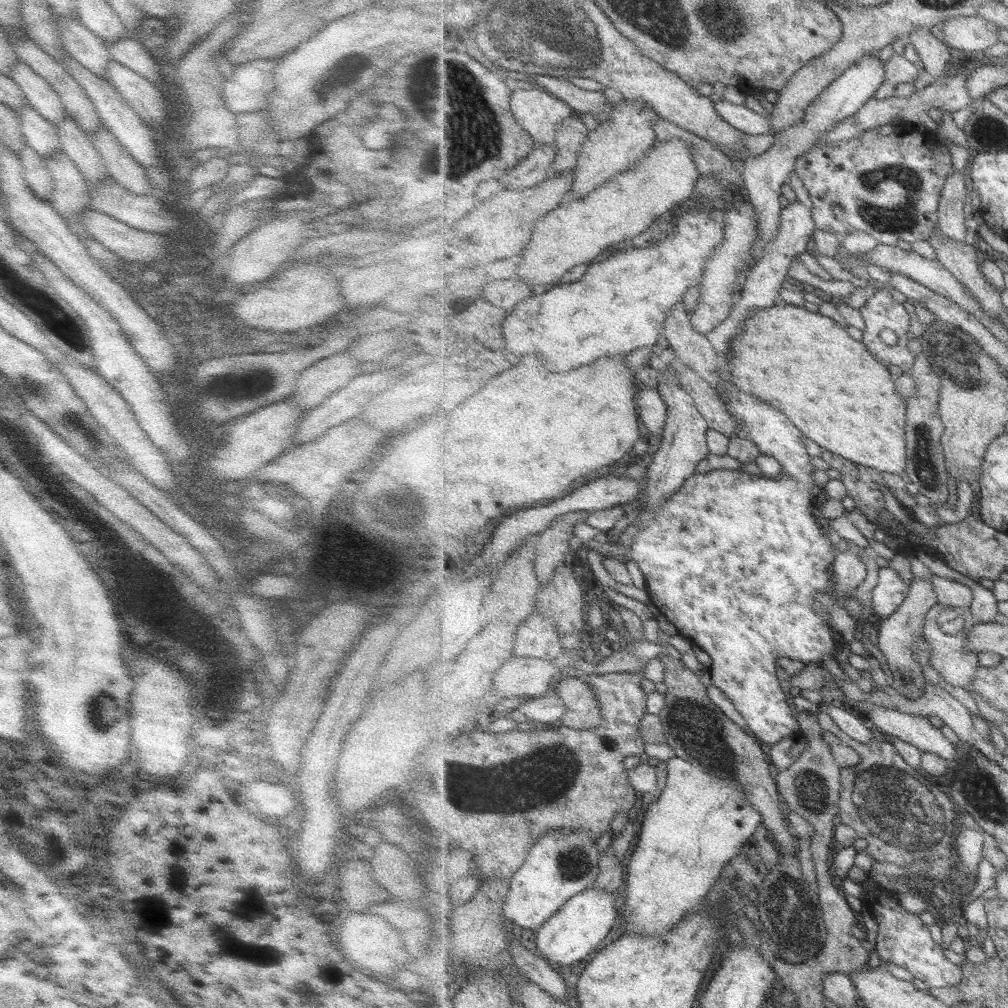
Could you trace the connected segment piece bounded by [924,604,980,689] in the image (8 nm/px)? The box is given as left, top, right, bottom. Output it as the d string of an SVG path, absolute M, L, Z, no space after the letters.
M937 604L926 616L926 623L924 626L924 637L931 643L932 646L932 668L939 672L943 679L943 682L950 683L953 686L960 686L963 689L967 689L973 682L975 675L978 672L978 666L980 665L980 658L976 652L966 649L966 644L970 639L972 628L976 625L978 620L969 615L969 609L964 608L963 611L967 616L963 629L956 635L950 635L943 632L937 624L937 618L939 614L944 611L943 604Z

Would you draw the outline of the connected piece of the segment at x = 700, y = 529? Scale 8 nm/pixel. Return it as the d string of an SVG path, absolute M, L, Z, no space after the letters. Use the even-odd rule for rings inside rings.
M797 200L784 207L781 220L776 237L765 246L756 248L755 265L748 272L734 310L715 331L706 335L715 345L720 358L720 397L738 422L737 432L751 439L763 455L776 459L782 466L782 472L790 478L769 480L763 475L748 475L726 469L695 474L662 508L644 511L638 516L638 533L629 556L644 575L645 590L651 603L663 618L669 619L679 632L708 654L712 660L709 666L711 682L727 693L736 709L745 717L749 734L769 746L777 746L780 741L791 736L791 732L801 730L800 722L789 705L790 700L779 684L777 660L790 658L805 665L821 663L823 654L833 657L848 642L835 630L830 620L833 607L841 606L833 604L831 599L833 567L838 554L835 554L835 546L815 516L824 498L822 494L811 494L817 488L813 480L816 469L805 448L805 436L778 408L740 391L731 374L730 344L744 331L746 322L756 312L776 304L786 304L779 290L784 288L787 270L793 258L807 250L807 244L817 230L812 210ZM817 593L825 593L823 596L829 598L831 604L821 604L821 594ZM817 605L826 612L826 618L815 610Z

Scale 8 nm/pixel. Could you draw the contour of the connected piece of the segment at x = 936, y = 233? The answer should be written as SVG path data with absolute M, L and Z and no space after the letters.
M936 228L930 234L929 243L935 249L937 260L977 296L978 303L986 309L986 315L1001 322L1001 314L1005 310L1001 302L1001 291L995 290L982 274L982 266L977 262L975 241L950 240L949 236L942 235L940 228Z

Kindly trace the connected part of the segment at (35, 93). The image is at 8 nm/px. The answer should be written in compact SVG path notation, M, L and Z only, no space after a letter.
M18 60L14 63L10 77L19 85L20 91L27 98L26 102L39 114L59 126L63 120L63 105L55 89L39 76L27 63Z

